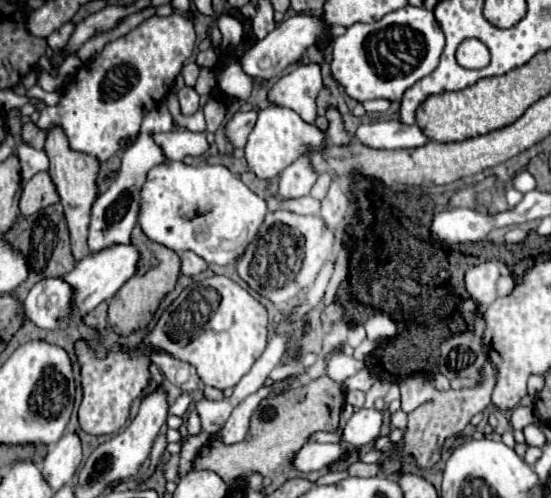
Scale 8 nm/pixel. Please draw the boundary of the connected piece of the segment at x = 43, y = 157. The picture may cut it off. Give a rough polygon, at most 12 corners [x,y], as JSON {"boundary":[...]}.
{"boundary":[[25,142],[17,144],[21,178],[49,168],[43,150],[33,150]]}

